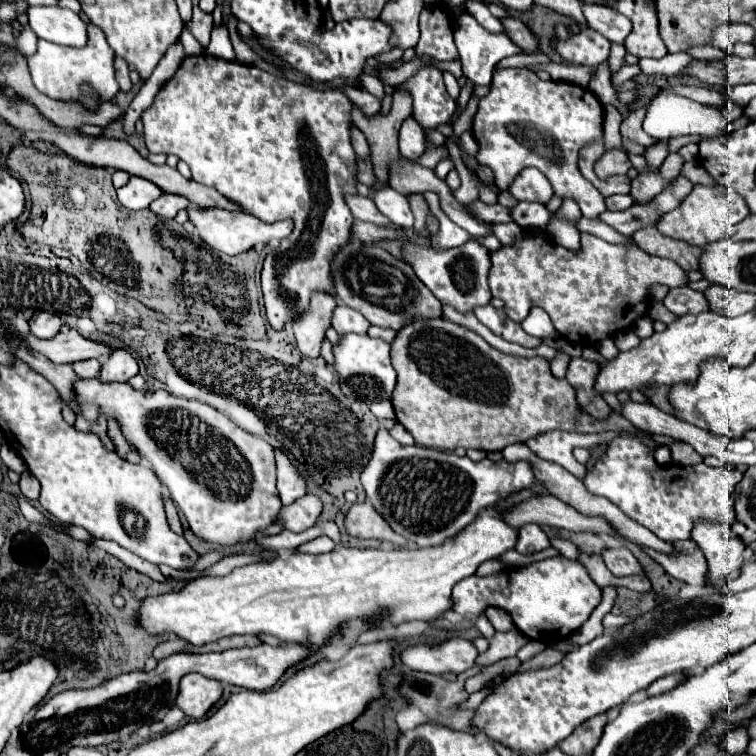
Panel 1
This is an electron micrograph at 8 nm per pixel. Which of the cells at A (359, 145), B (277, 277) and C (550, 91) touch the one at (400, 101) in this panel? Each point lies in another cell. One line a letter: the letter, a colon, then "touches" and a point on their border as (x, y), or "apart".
A: touches (363, 135)
B: touches (350, 112)
C: apart

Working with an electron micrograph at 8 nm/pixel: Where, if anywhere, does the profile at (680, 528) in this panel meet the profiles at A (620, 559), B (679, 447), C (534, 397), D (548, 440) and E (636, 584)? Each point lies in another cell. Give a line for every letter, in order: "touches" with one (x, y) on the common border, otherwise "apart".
A: apart
B: touches (686, 465)
C: touches (642, 442)
D: touches (615, 437)
E: apart

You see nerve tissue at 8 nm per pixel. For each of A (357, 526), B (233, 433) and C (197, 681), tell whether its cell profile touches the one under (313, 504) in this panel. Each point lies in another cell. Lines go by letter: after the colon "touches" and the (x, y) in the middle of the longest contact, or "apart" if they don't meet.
A: apart
B: touches (279, 512)
C: apart

